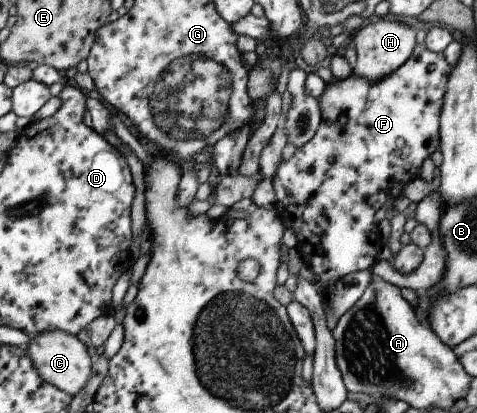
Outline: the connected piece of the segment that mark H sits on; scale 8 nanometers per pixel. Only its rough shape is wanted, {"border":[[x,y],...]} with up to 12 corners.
{"border":[[377,17],[351,36],[355,76],[377,82],[412,53],[416,30]]}

